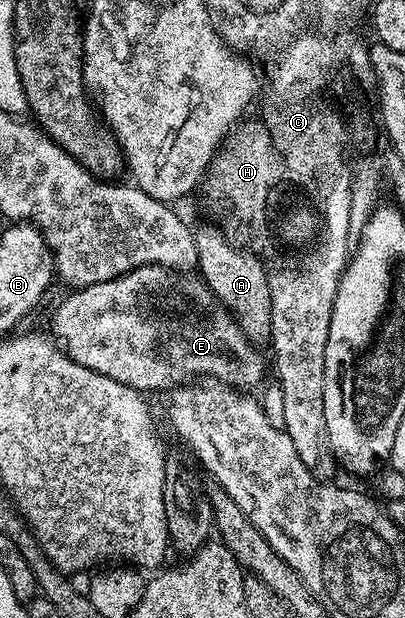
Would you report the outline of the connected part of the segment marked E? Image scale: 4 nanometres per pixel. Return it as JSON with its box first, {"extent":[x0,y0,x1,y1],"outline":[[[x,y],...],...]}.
{"extent":[50,266,264,392],"outline":[[[143,266],[137,270],[131,270],[128,274],[123,274],[121,278],[106,280],[93,286],[76,288],[69,294],[72,295],[69,298],[67,295],[50,315],[50,323],[52,322],[51,337],[59,343],[64,353],[71,356],[75,362],[90,368],[94,372],[98,372],[102,376],[110,376],[110,380],[118,380],[118,384],[126,384],[130,388],[141,392],[149,392],[148,390],[171,392],[177,386],[183,386],[193,380],[205,378],[225,382],[226,385],[240,392],[248,392],[251,391],[251,386],[258,385],[264,378],[264,358],[256,351],[259,349],[246,337],[242,332],[242,328],[238,328],[234,316],[214,297],[212,289],[204,283],[204,279],[195,273],[167,270],[164,266]]]}

